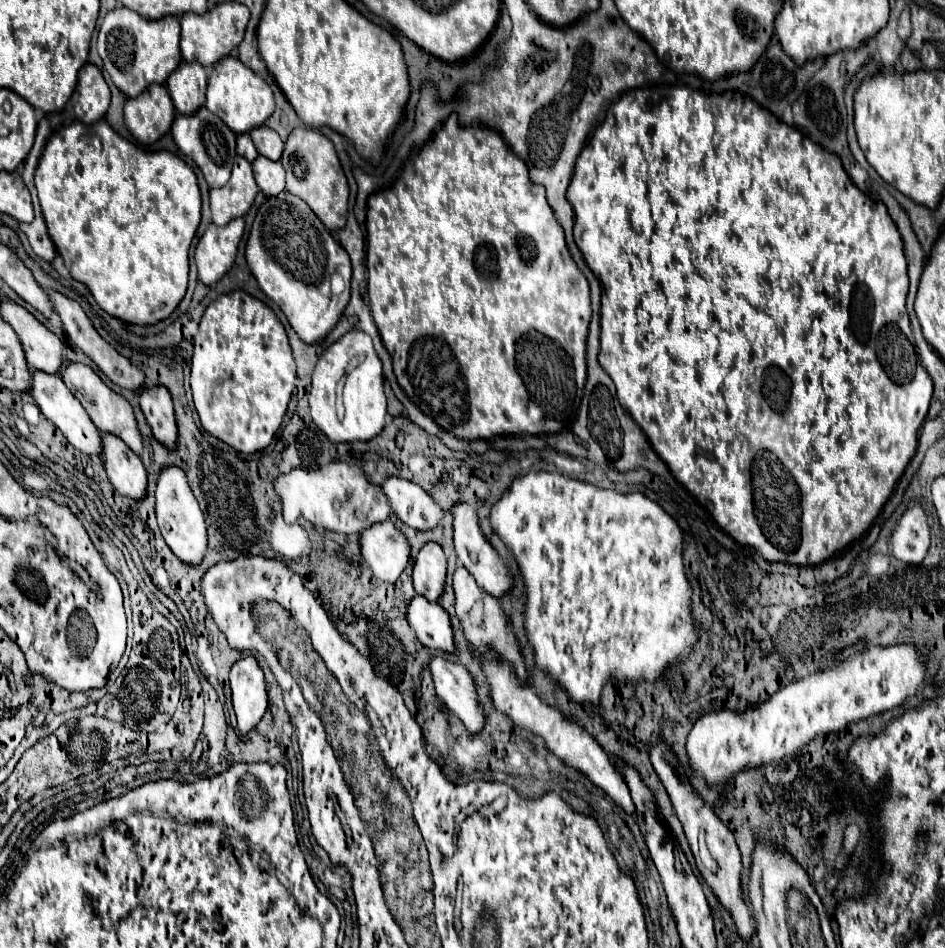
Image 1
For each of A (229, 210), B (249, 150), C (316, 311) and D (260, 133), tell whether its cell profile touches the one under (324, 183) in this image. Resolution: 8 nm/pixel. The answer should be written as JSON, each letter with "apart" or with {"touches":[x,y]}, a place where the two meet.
{"A":"apart","B":"apart","C":{"touches":[312,210]},"D":{"touches":[282,150]}}

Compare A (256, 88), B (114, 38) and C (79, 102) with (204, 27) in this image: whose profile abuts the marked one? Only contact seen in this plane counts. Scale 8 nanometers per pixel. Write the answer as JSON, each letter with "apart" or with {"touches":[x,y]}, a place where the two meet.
{"A":{"touches":[221,59]},"B":{"touches":[179,39]},"C":"apart"}

